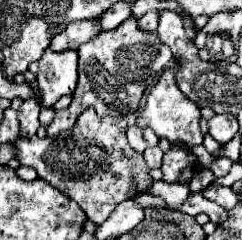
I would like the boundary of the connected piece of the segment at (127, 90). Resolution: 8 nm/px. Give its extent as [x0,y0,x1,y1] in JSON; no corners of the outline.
[47,16,173,136]

